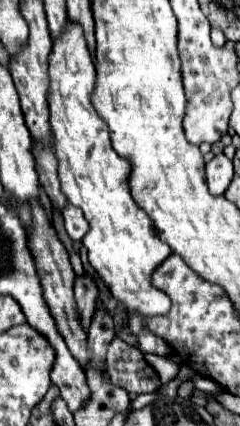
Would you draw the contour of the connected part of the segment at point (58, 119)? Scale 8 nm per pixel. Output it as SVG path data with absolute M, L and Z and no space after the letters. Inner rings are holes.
M68 19L64 31L52 41L52 51L50 51L50 55L48 55L48 77L50 77L50 87L48 87L48 109L50 109L50 129L52 129L52 139L54 139L54 141L52 141L52 149L54 149L54 155L56 155L56 159L58 159L60 189L62 189L64 197L68 199L68 203L72 203L72 205L76 205L76 207L80 207L80 209L84 211L84 217L86 217L86 221L88 221L88 225L90 225L88 233L86 233L84 239L82 239L84 247L88 249L88 261L90 261L90 265L96 269L96 273L102 277L102 281L108 285L108 289L110 289L110 293L114 295L114 299L120 301L120 303L126 307L126 311L130 311L128 323L130 323L130 331L136 335L136 333L140 333L140 331L144 329L144 327L142 327L142 317L164 315L164 313L170 311L170 299L166 297L166 293L162 293L162 291L158 291L158 289L154 289L154 287L150 285L150 275L152 275L152 271L158 267L158 263L162 263L162 261L172 253L172 249L158 237L158 233L156 233L156 229L154 229L154 225L152 225L148 213L146 213L142 207L138 207L136 201L132 199L132 195L130 195L130 185L128 185L130 161L126 161L126 157L120 157L118 153L114 153L112 143L110 143L110 135L108 135L108 129L106 129L106 123L100 121L98 113L94 111L94 107L92 107L92 103L90 103L90 93L94 91L94 81L96 81L96 69L94 69L90 51L88 51L88 47L86 47L86 39L84 39L82 27L80 27L76 21L70 21L70 19Z

